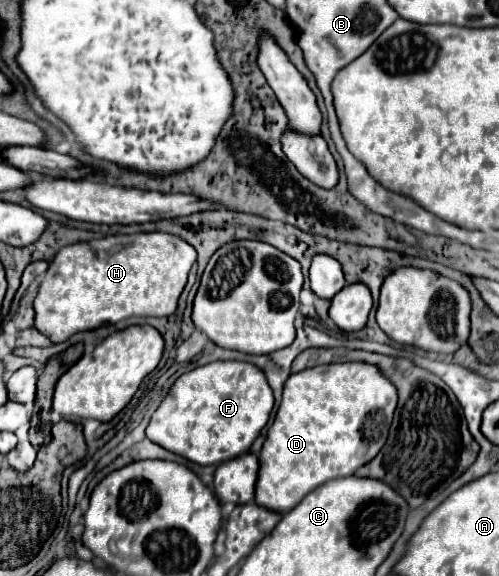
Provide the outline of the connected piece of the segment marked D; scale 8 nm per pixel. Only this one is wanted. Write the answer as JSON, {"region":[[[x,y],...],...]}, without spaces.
{"region":[[[343,362],[343,364],[325,364],[325,366],[317,366],[317,368],[309,368],[297,374],[291,374],[289,380],[285,382],[283,388],[283,400],[279,404],[277,416],[267,432],[267,438],[263,442],[263,448],[259,452],[259,476],[257,476],[257,486],[255,486],[255,502],[261,504],[263,508],[269,508],[273,512],[289,512],[291,508],[297,506],[297,502],[303,500],[303,496],[307,496],[311,490],[315,490],[317,486],[335,480],[335,478],[345,478],[345,476],[353,476],[353,472],[357,468],[361,468],[363,464],[367,464],[369,460],[373,460],[373,456],[377,456],[377,452],[383,448],[385,440],[387,440],[387,432],[391,426],[391,418],[397,406],[397,390],[393,388],[393,384],[381,374],[381,370],[373,364],[365,364],[365,362]]]}

